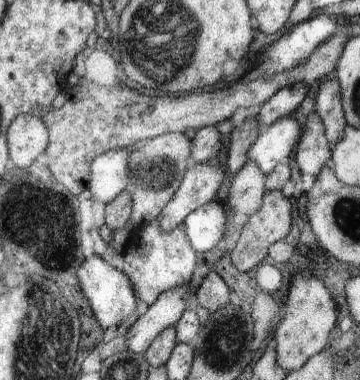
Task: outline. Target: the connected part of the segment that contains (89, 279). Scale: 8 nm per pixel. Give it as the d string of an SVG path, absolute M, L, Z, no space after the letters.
M90 256L84 264L82 264L82 268L78 270L78 278L80 278L80 282L82 282L82 290L84 290L84 294L86 294L86 298L90 300L90 304L92 304L92 308L94 308L94 314L96 314L96 318L98 318L98 322L100 322L100 326L106 330L106 328L110 328L110 326L120 326L120 324L124 324L128 318L130 318L130 314L136 310L136 306L138 306L138 300L136 300L136 294L134 294L134 282L132 282L132 278L122 270L116 270L116 268L112 268L106 260L102 260L100 256Z

